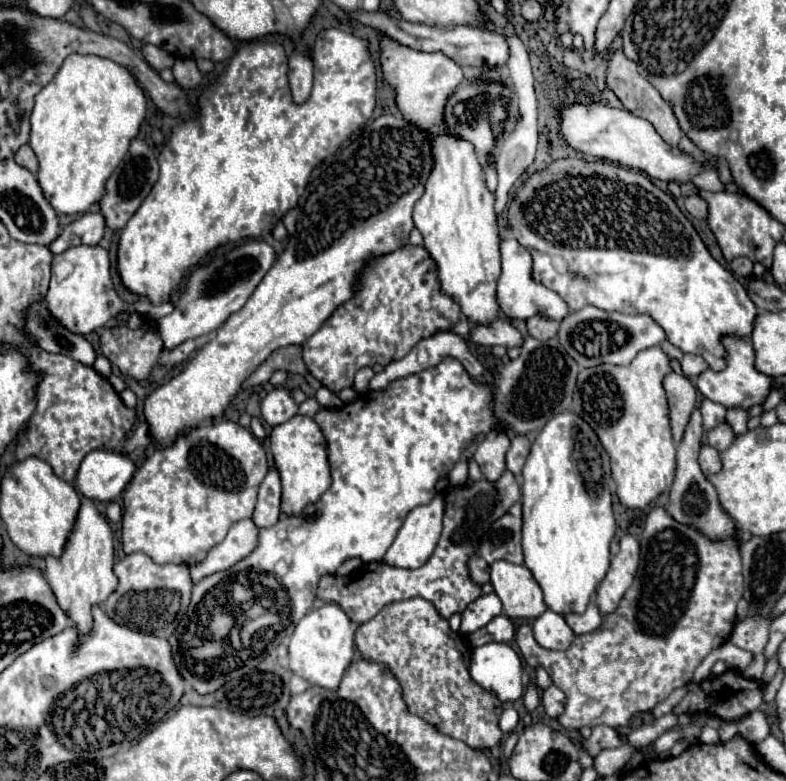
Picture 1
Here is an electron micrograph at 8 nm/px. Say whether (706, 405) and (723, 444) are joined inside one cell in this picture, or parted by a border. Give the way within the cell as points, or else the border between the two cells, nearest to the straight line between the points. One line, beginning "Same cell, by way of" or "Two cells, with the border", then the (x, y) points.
Two cells, with the border (707, 433), (708, 431), (713, 430), (713, 428), (716, 428), (719, 424), (721, 424), (721, 422), (726, 421)

